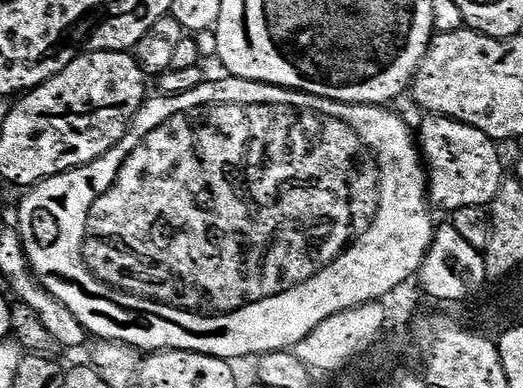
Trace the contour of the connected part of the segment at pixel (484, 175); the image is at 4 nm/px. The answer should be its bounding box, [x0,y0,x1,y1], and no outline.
[417,115,503,211]

